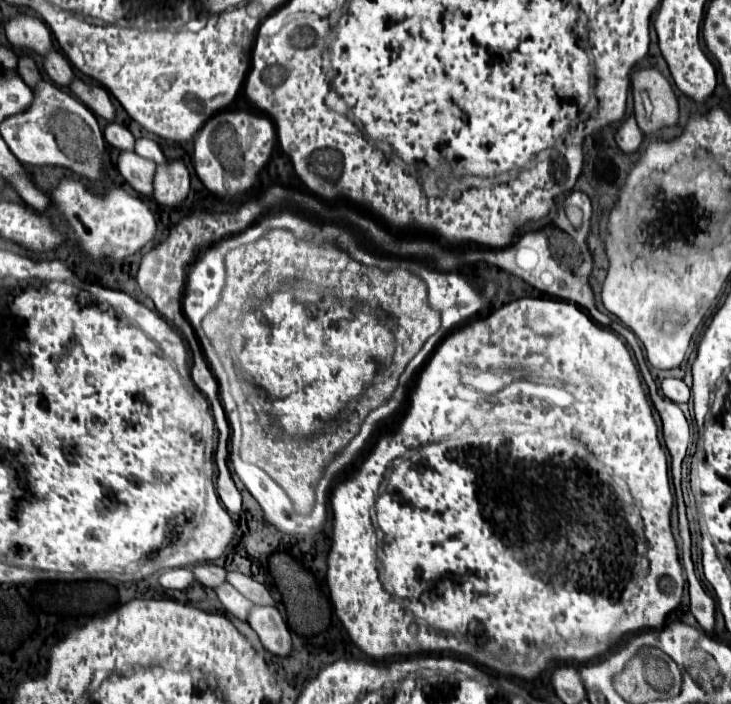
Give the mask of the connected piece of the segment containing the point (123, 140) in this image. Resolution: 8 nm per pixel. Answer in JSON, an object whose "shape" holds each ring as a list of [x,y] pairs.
{"shape":[[[109,123],[105,127],[105,139],[109,145],[113,145],[119,151],[133,151],[135,147],[135,137],[131,135],[131,131],[117,123]]]}

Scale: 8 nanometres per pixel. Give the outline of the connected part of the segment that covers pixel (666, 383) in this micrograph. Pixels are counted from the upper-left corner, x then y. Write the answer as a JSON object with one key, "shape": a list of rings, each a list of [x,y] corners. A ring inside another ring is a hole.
{"shape":[[[667,377],[661,381],[661,391],[673,403],[687,403],[689,401],[689,387],[675,377]]]}

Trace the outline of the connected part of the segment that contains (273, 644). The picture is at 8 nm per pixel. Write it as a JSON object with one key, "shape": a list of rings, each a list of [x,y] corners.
{"shape":[[[255,605],[249,613],[247,623],[255,629],[259,635],[261,643],[271,651],[273,655],[279,657],[289,657],[291,655],[291,633],[283,617],[275,607],[259,607]]]}

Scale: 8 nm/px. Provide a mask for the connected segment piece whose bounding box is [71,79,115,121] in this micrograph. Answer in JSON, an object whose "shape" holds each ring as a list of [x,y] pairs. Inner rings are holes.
{"shape":[[[75,79],[71,85],[71,93],[95,115],[103,117],[105,121],[115,121],[115,107],[109,99],[109,93],[103,87],[83,83],[81,79]]]}

